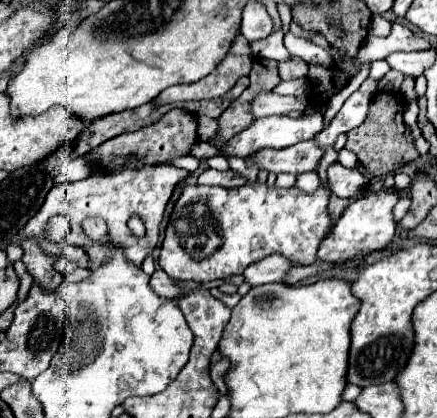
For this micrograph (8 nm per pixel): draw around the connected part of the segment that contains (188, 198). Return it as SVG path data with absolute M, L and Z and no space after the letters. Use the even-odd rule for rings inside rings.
M367 77L363 85L345 101L341 111L331 121L331 125L314 137L315 141L321 139L323 141L321 145L329 149L325 151L325 157L317 165L316 170L321 177L321 185L313 193L303 193L295 187L291 189L281 189L277 185L269 187L267 183L257 183L257 181L235 189L187 183L181 189L181 197L177 199L173 213L169 217L163 247L157 259L159 267L169 277L179 281L209 283L217 279L227 279L231 275L241 275L245 267L273 253L287 255L287 259L297 267L315 263L317 249L333 227L333 221L327 213L331 190L327 184L326 170L331 163L337 161L335 157L337 151L333 149L335 139L341 133L347 133L365 121L375 91L377 91L377 81ZM265 215L287 215L287 219L265 217Z

